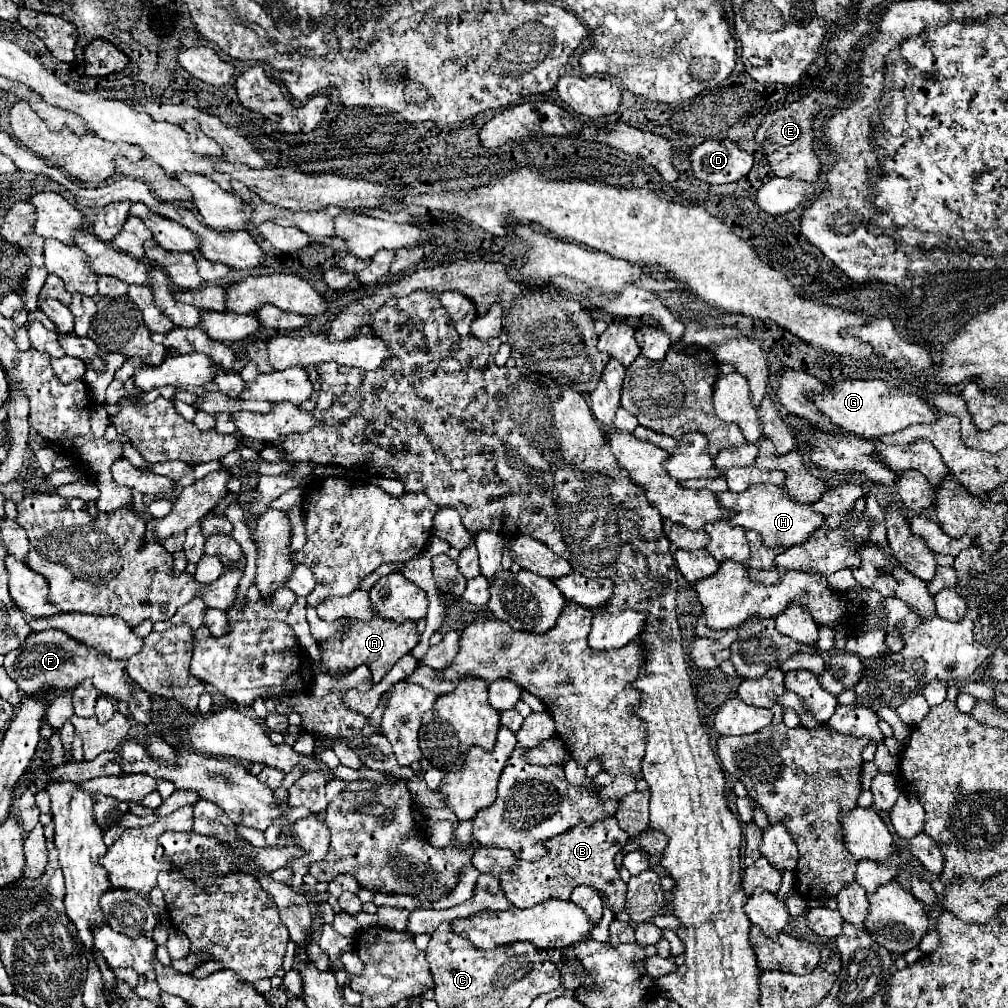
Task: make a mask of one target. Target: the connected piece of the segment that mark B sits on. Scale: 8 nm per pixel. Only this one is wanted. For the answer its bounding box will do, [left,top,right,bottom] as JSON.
[499,818,629,912]

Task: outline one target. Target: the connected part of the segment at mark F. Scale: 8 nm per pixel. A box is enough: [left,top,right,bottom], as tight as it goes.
[3,630,135,704]

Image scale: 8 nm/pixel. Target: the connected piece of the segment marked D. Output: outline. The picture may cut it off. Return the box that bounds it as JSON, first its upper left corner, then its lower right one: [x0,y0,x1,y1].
[691,140,753,184]

